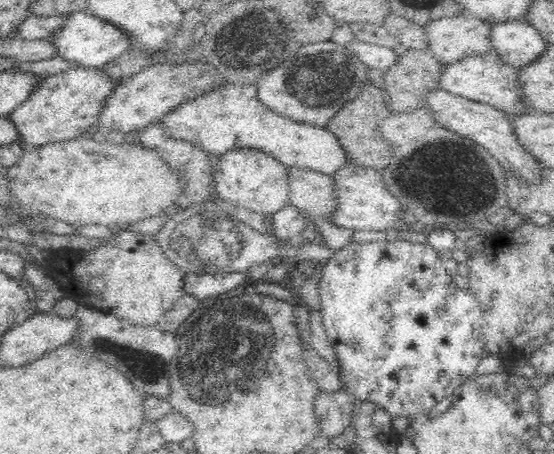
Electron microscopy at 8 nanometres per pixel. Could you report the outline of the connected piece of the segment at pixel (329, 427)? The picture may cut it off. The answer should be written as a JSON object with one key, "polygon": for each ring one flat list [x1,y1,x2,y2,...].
{"polygon":[[320,391,315,399,315,413,321,434,333,438,343,433,350,425,350,413,359,403,359,398,349,392]]}

